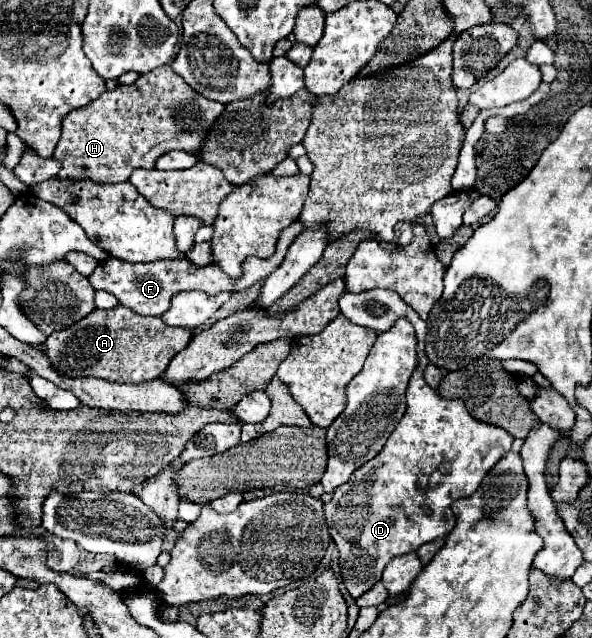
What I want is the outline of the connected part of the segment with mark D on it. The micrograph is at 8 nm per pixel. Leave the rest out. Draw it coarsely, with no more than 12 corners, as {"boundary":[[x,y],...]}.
{"boundary":[[345,291],[377,333],[419,341],[405,415],[323,505],[357,599],[391,559],[445,537],[513,437],[425,383],[425,321]]}

